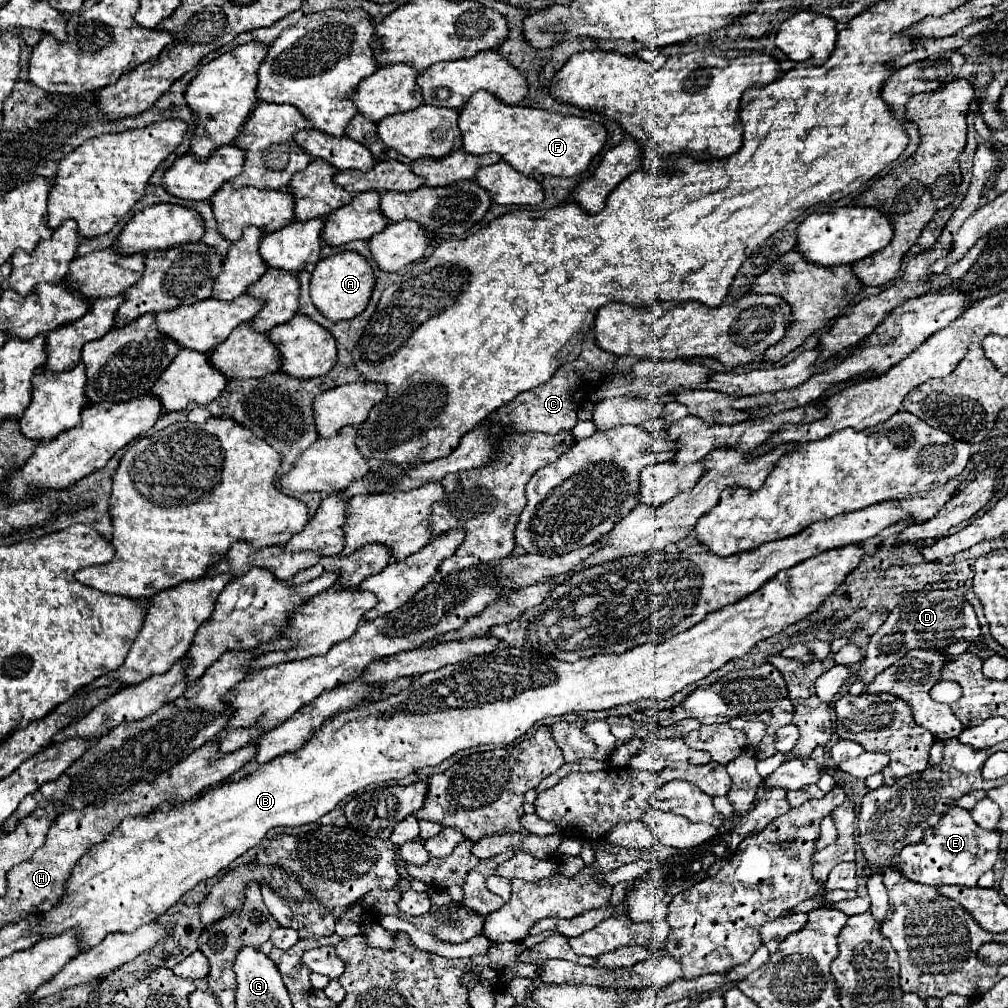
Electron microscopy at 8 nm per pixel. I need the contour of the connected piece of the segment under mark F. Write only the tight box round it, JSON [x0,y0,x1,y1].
[457,91,607,177]

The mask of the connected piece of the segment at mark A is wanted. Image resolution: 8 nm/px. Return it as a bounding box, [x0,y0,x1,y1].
[309,251,375,323]

